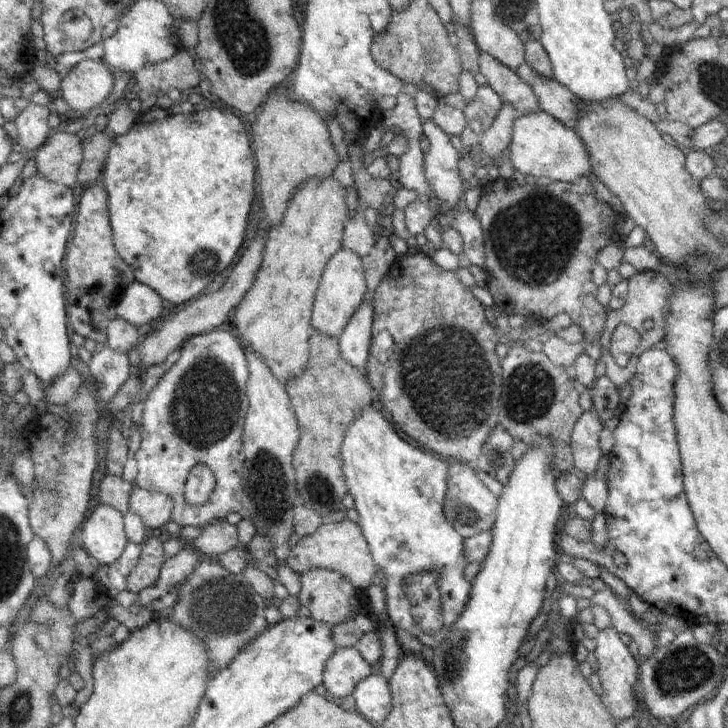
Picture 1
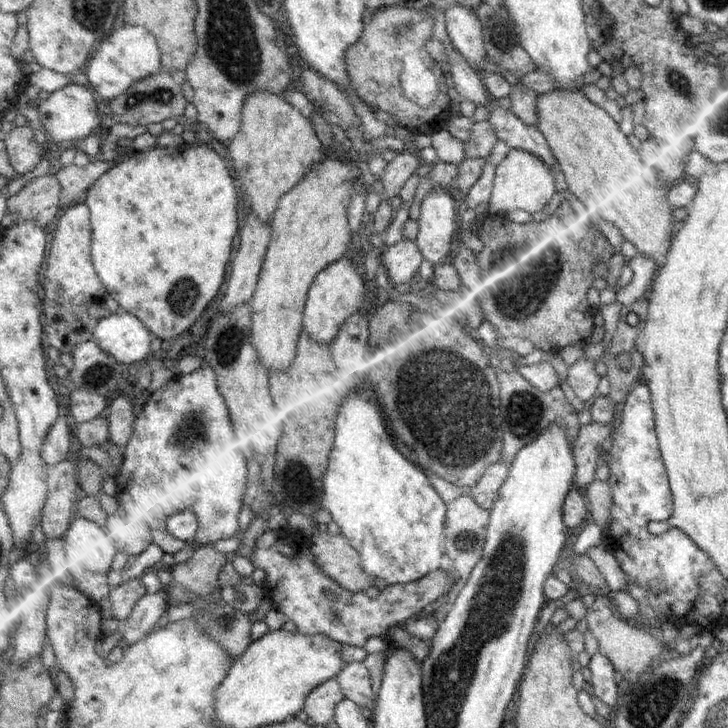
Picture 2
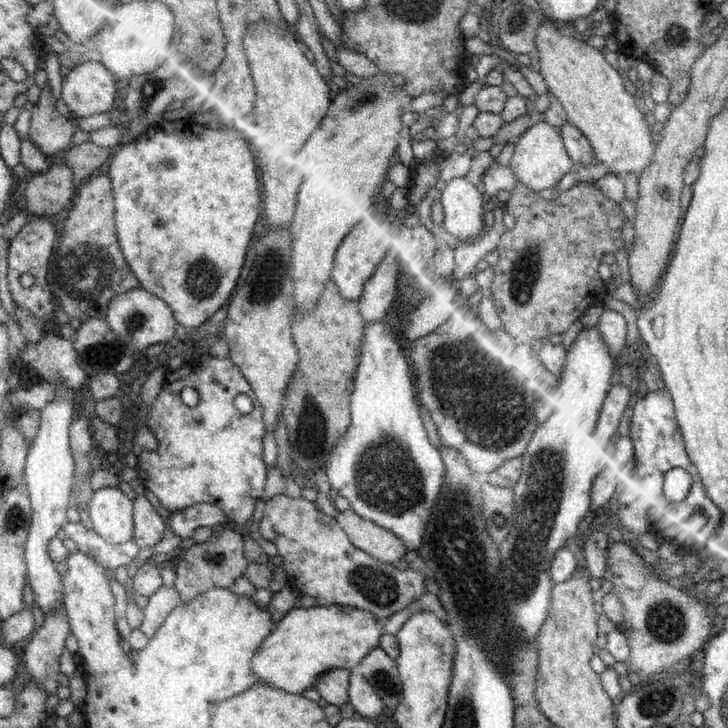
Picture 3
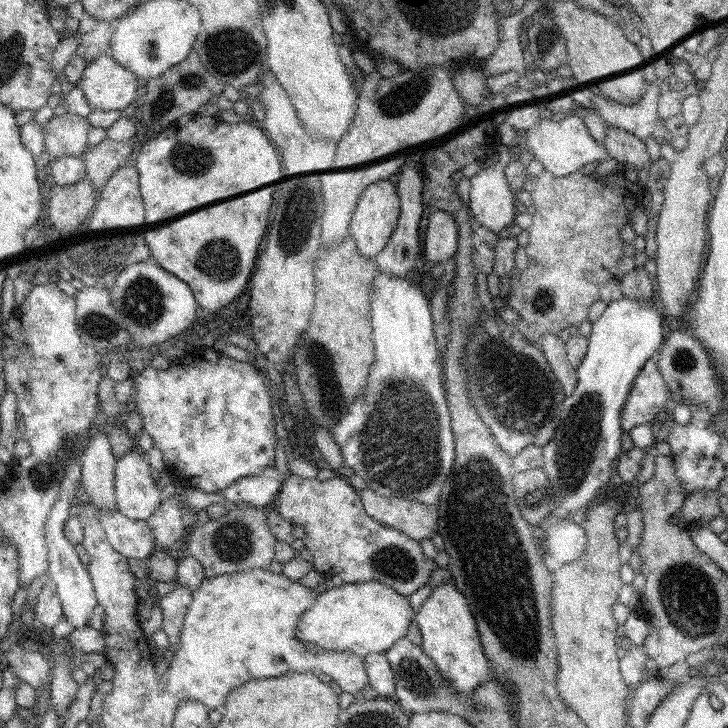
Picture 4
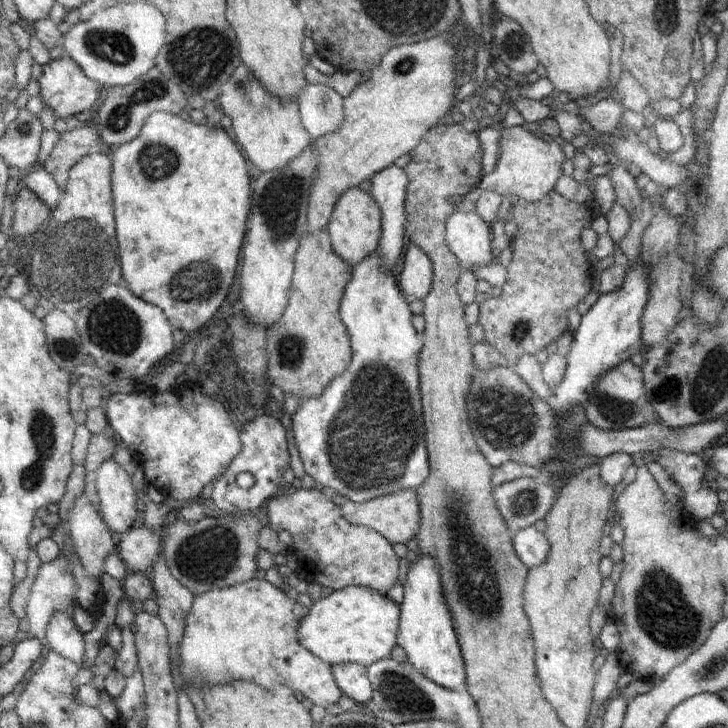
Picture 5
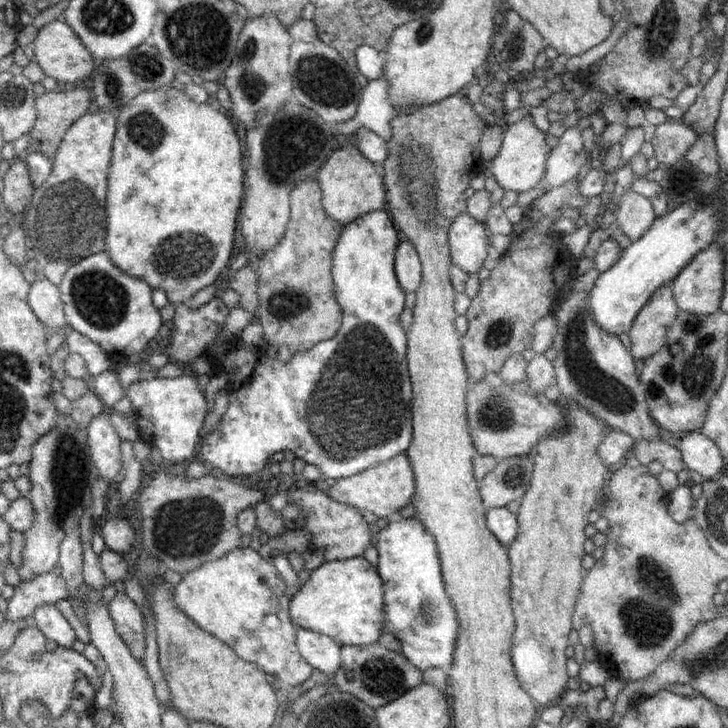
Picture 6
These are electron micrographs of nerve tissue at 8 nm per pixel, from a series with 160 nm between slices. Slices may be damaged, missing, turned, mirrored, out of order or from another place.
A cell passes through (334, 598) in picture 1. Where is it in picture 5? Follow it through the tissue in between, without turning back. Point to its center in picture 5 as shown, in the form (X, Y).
(329, 551)

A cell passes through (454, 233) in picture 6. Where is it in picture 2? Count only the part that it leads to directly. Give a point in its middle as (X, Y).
(438, 221)

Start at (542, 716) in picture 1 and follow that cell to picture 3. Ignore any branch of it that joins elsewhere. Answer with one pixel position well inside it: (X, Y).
(572, 693)

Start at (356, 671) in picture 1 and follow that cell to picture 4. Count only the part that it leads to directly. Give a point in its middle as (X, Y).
(243, 627)

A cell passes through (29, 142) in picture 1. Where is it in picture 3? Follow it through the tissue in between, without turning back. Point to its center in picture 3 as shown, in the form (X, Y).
(52, 133)

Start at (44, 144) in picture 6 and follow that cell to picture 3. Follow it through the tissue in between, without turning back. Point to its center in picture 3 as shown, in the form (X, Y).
(86, 159)

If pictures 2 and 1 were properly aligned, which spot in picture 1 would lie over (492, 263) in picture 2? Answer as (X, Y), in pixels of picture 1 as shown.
(510, 235)

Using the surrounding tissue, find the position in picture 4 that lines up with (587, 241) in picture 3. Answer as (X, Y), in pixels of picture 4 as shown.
(614, 228)

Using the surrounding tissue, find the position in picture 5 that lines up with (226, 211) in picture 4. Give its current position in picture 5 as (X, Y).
(204, 230)

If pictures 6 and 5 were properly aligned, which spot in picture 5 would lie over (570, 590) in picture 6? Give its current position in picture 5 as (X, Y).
(593, 600)

